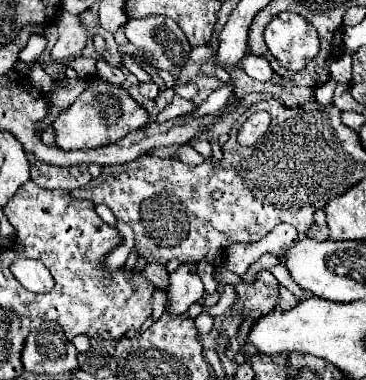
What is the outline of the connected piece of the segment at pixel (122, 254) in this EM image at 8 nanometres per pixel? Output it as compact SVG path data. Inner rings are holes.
M117 223L116 227L119 232L126 234L124 245L118 246L106 255L104 261L102 261L102 270L104 273L111 273L122 267L135 243L133 231L127 224Z

